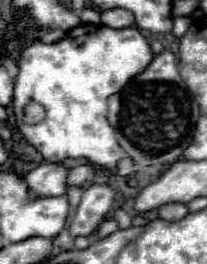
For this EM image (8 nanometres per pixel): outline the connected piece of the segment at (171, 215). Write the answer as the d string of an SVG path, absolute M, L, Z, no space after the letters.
M168 203L168 205L158 207L158 215L160 215L162 219L166 219L166 221L178 221L178 219L182 219L184 215L188 215L188 209L186 209L186 205L182 205L182 203Z

